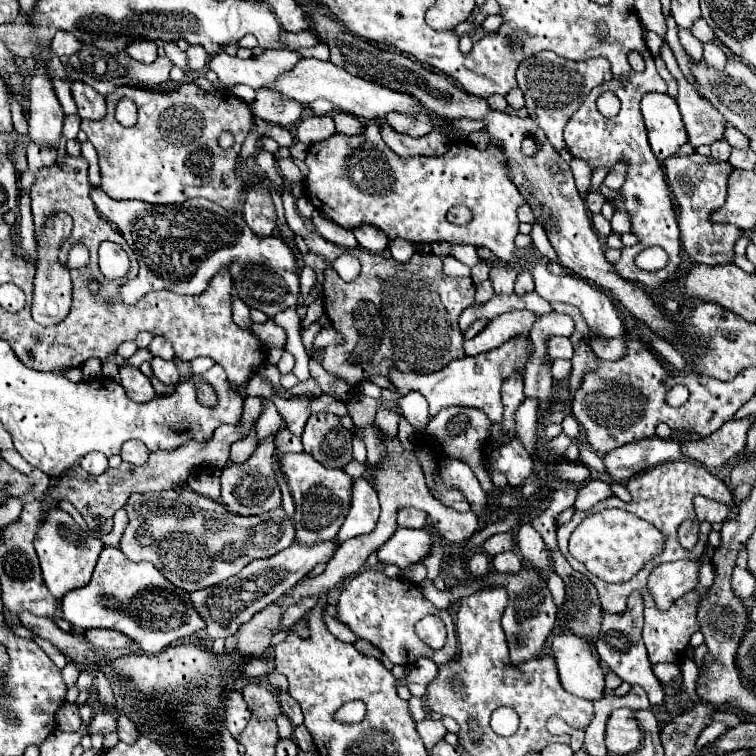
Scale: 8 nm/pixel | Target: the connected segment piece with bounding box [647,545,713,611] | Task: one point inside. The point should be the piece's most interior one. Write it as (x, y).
(669, 581)

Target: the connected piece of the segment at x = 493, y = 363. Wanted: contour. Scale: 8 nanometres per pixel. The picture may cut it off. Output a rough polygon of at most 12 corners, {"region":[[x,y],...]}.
{"region":[[529,337],[451,361],[437,373],[391,371],[405,395],[419,391],[429,419],[445,407],[503,415],[501,385],[529,359]]}

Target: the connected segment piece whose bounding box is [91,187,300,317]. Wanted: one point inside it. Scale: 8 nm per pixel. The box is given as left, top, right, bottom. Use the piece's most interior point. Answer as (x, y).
(179, 247)

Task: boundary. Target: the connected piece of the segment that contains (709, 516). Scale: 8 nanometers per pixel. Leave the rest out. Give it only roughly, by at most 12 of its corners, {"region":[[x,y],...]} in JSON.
{"region":[[701,495],[693,499],[699,521],[725,521],[733,505]]}

